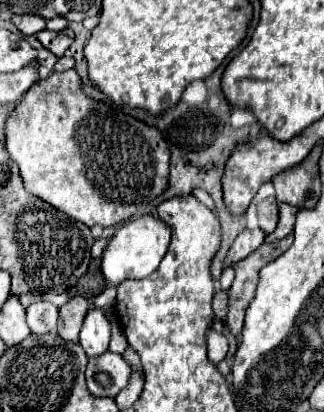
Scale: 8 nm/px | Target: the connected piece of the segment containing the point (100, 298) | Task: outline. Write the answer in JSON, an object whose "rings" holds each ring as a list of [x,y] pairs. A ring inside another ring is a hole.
{"rings":[[[108,286],[102,294],[98,294],[98,296],[94,298],[94,306],[98,306],[98,308],[104,310],[104,308],[112,306],[114,300],[116,300],[116,288],[114,288],[114,286]]]}

